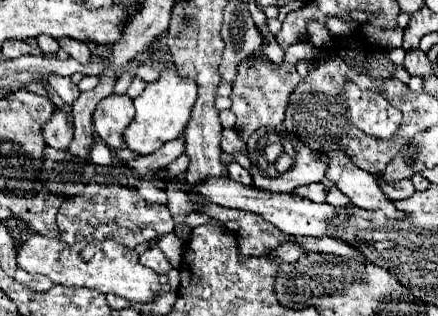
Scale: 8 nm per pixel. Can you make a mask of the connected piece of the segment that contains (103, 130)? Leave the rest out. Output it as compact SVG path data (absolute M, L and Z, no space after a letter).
M110 94L94 110L94 118L92 118L94 132L112 150L124 148L122 134L126 126L132 122L132 106L134 104L126 94L124 96Z

